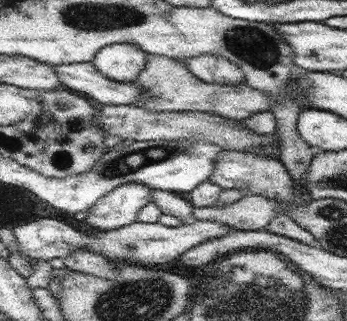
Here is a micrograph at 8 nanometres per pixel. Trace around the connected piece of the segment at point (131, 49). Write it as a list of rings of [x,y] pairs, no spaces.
[[[117,42],[101,48],[91,64],[109,80],[133,82],[145,68],[145,58],[147,54],[141,52],[137,46]]]

